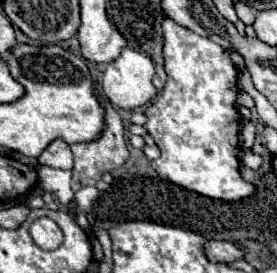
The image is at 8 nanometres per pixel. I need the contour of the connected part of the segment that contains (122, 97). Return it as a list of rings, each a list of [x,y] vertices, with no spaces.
[[[125,48],[119,58],[105,66],[101,88],[113,106],[135,110],[149,104],[159,90],[153,86],[155,66],[145,54]]]

